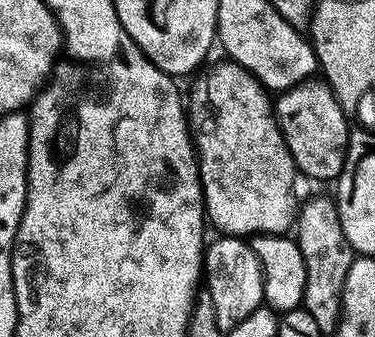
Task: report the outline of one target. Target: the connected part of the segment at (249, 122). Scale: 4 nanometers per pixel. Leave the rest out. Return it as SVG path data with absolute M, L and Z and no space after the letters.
M222 59L222 62L207 77L202 77L195 83L194 91L190 97L188 95L188 109L191 114L202 113L202 118L198 121L198 133L196 129L196 156L198 158L198 177L202 181L204 213L208 218L209 224L211 221L218 228L217 232L219 234L241 237L243 239L259 233L285 234L289 230L286 228L289 225L291 228L296 221L296 201L294 205L294 177L296 178L296 170L292 155L288 151L288 143L284 143L284 135L280 131L278 120L274 118L271 94L263 89L262 84L244 67L240 67L235 61Z

